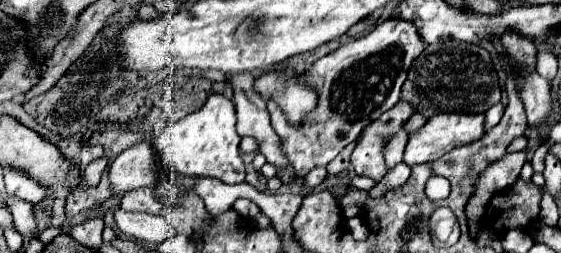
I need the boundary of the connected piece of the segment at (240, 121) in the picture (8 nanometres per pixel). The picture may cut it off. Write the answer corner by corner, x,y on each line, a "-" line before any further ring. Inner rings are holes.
241,72
231,74
235,88
235,110
237,110
237,134
251,136
259,144
259,152
275,168
287,168
289,160
281,150
281,140
269,124
269,112
265,100
253,90
253,74

